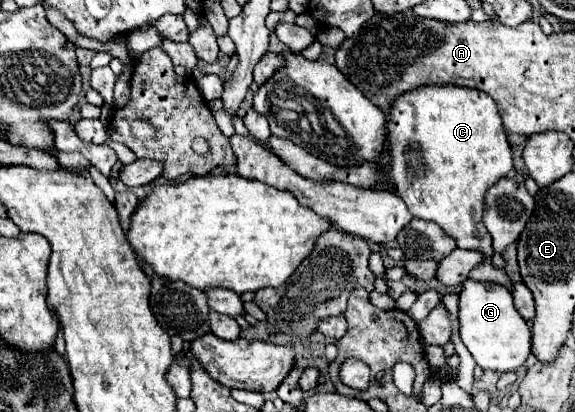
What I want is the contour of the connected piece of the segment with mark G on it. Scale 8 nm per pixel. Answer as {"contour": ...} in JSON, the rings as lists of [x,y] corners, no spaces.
{"contour":[[[465,280],[459,298],[459,336],[475,362],[483,370],[495,372],[513,372],[521,368],[531,354],[531,332],[527,322],[515,310],[511,292],[495,282]]]}

